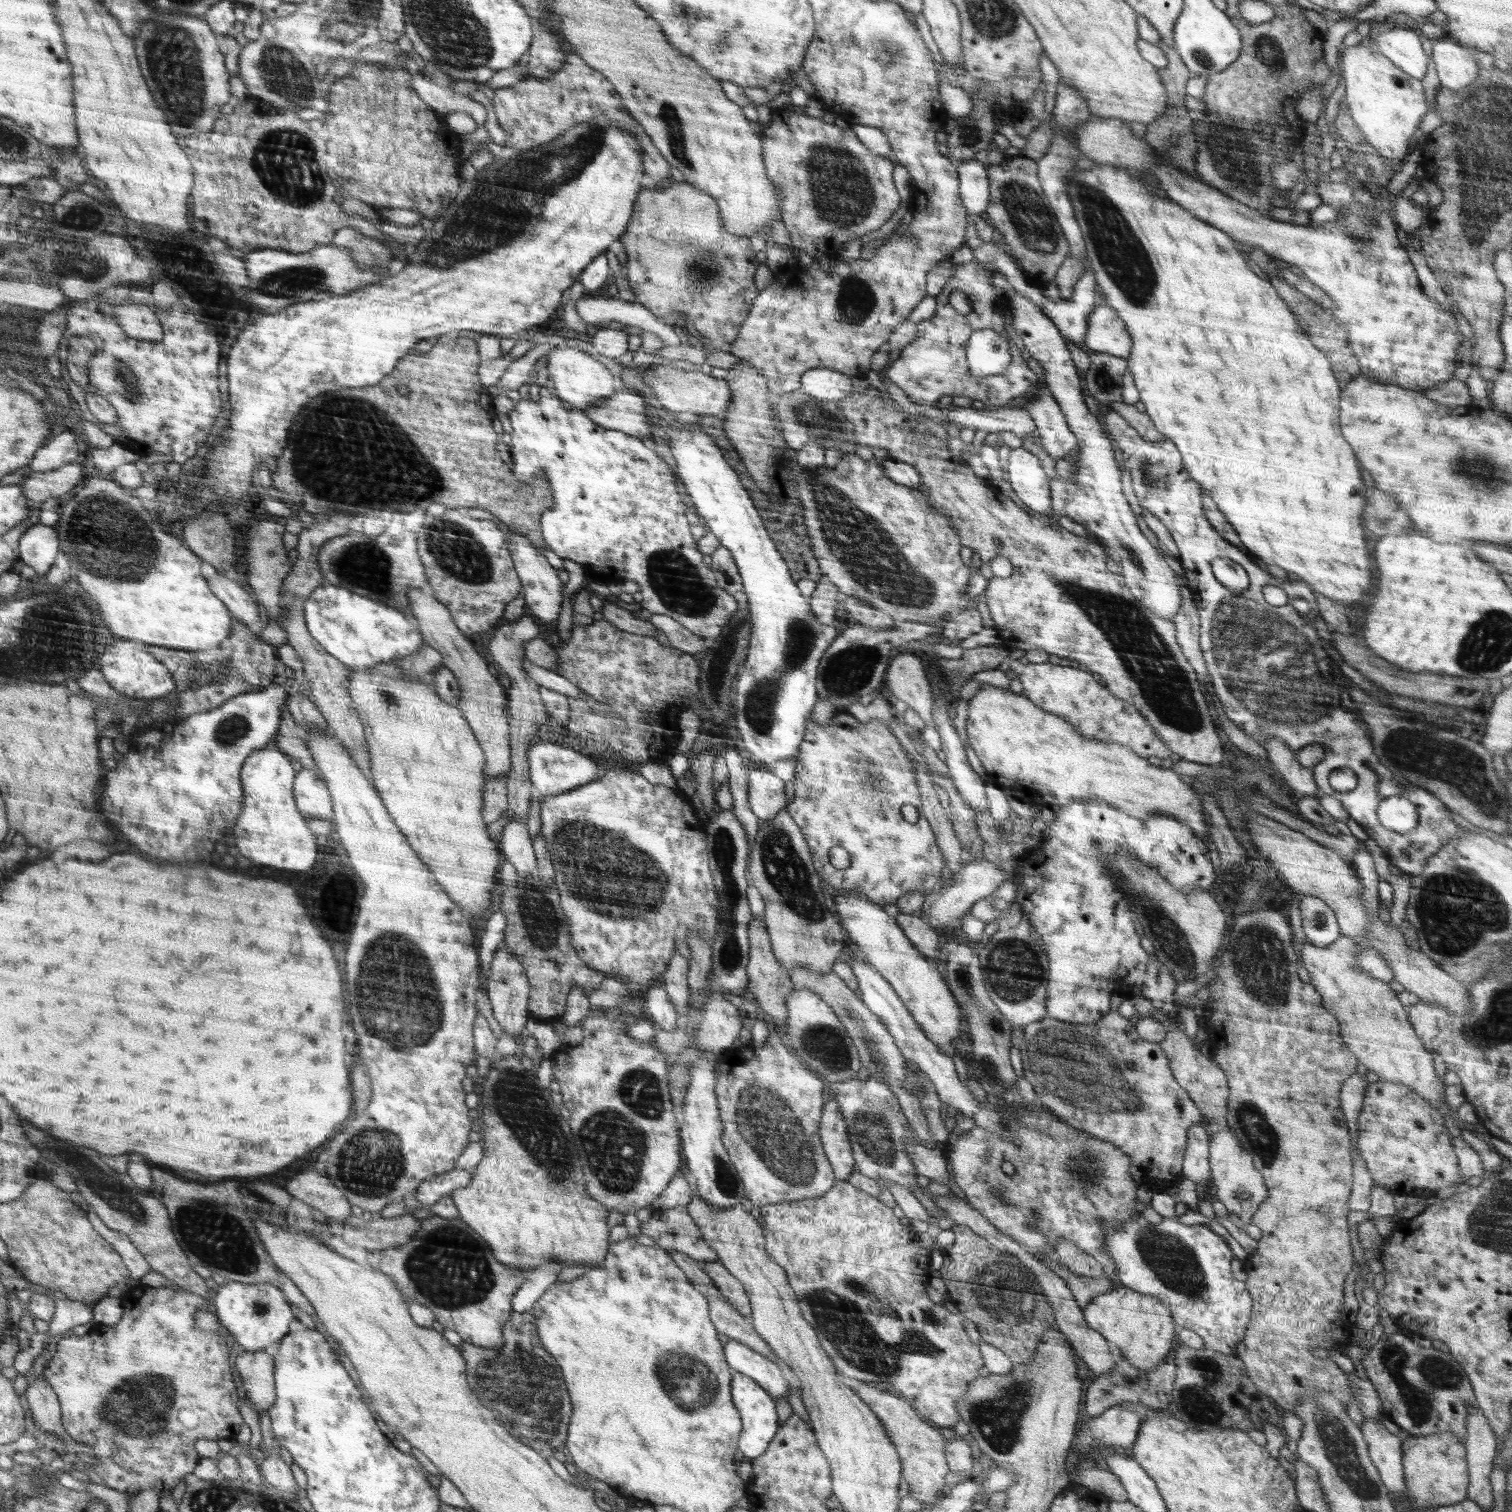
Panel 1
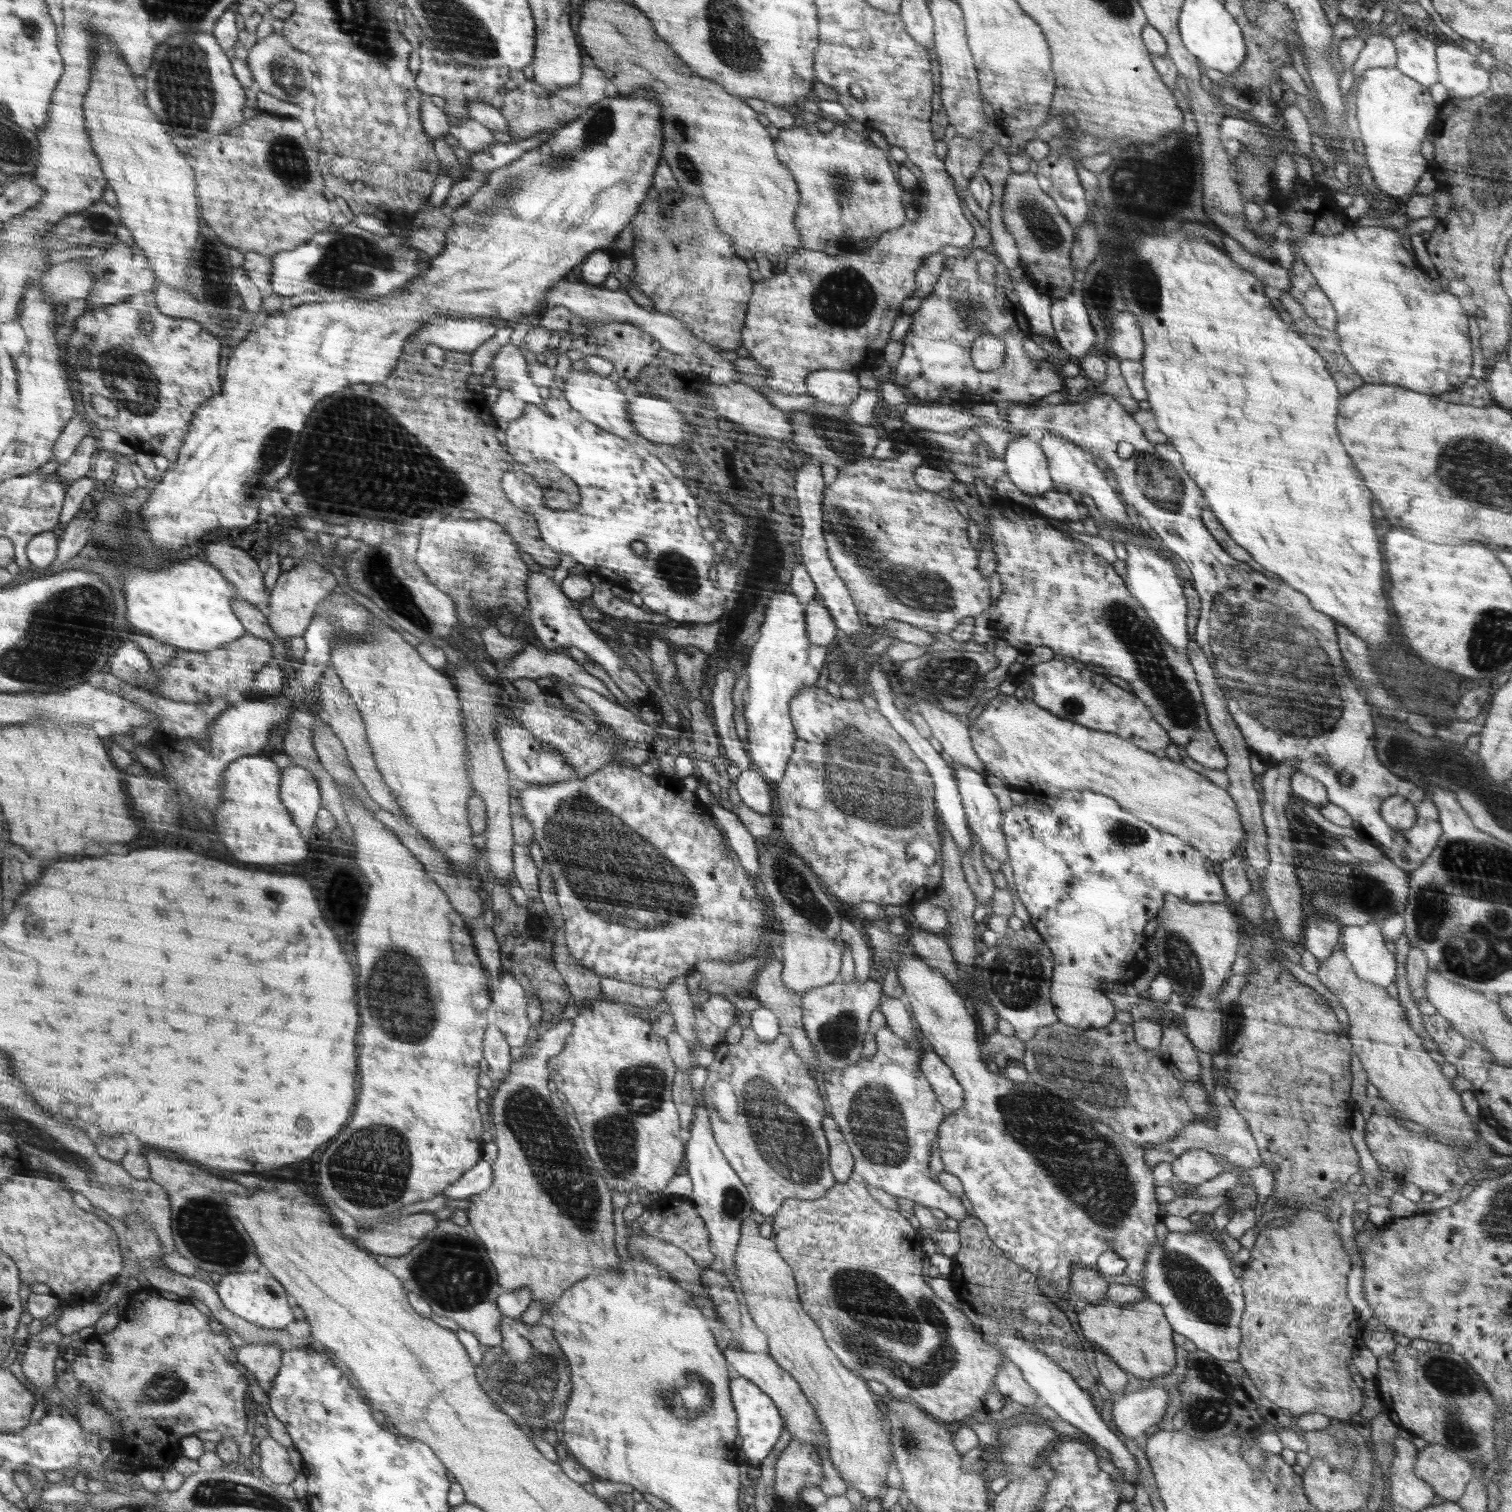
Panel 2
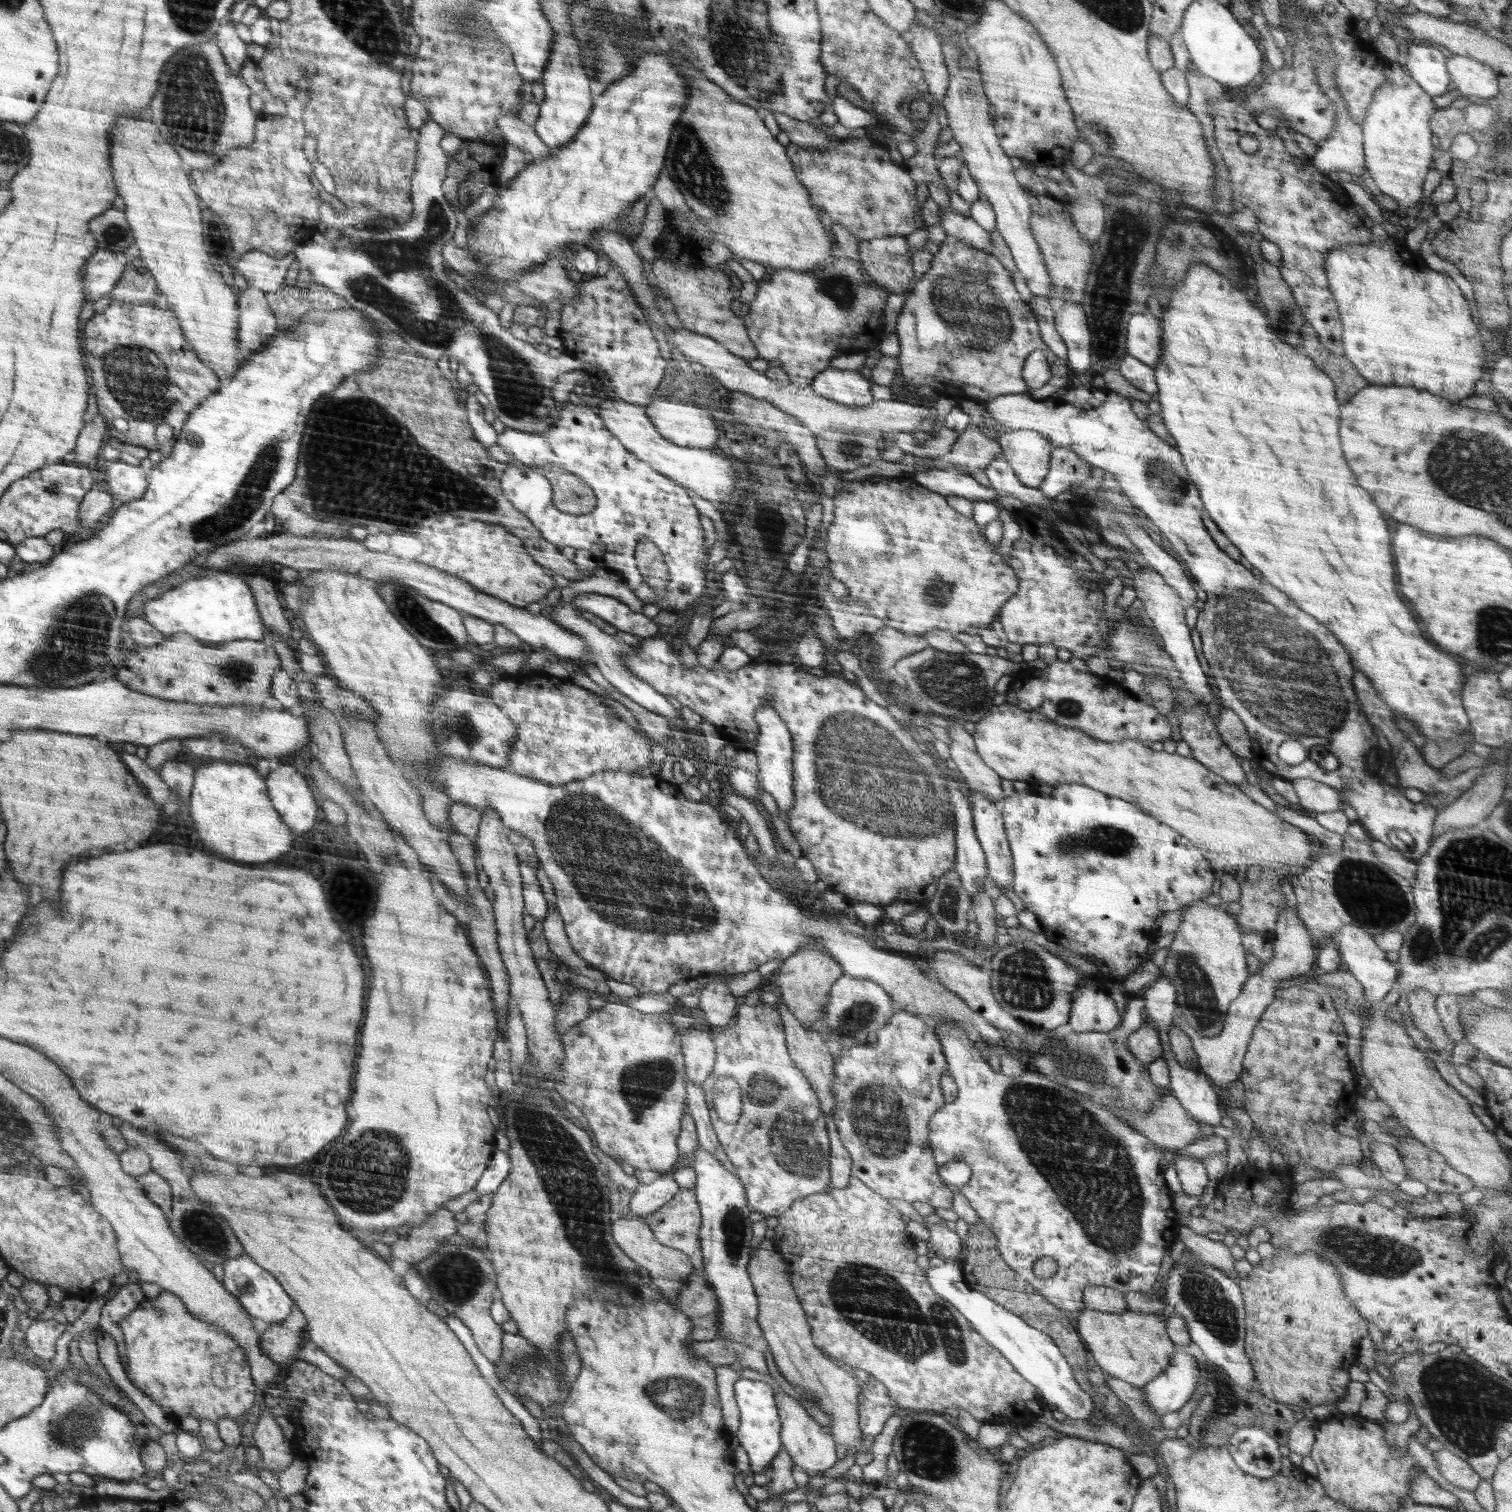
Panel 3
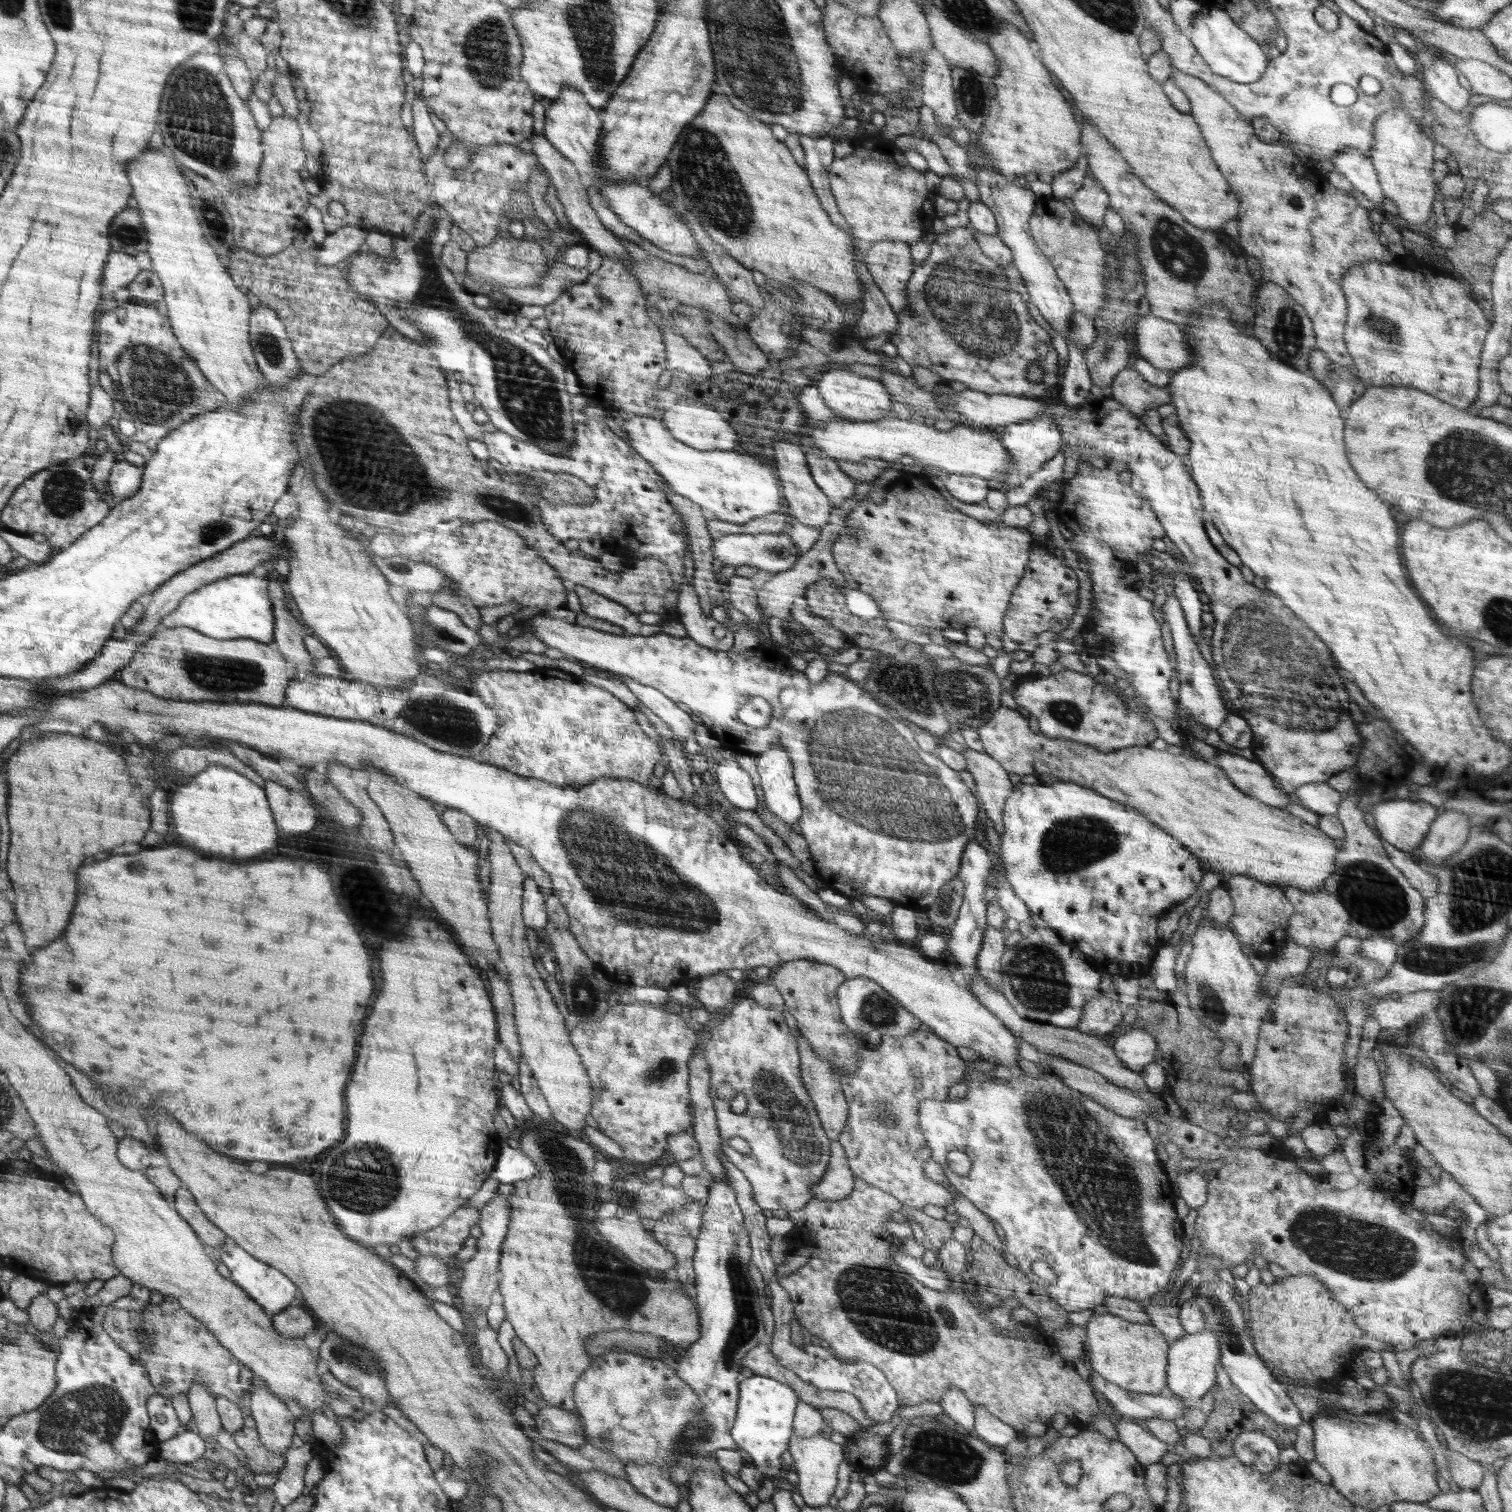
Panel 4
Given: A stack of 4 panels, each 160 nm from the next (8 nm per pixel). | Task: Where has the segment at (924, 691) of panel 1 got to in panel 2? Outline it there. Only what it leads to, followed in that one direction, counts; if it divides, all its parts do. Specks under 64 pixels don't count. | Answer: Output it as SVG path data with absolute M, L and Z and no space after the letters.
M925 699L916 701L920 713L931 728L931 736L937 738L943 751L949 754L954 763L958 763L988 777L984 763L972 748L969 726L960 721L956 714L938 709Z

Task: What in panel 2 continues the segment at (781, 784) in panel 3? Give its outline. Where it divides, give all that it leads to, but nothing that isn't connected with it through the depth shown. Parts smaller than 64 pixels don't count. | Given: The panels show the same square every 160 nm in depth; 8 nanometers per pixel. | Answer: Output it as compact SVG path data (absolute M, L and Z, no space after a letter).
M778 591L768 600L764 623L750 646L751 653L746 668L748 686L744 693L744 718L747 722L748 737L745 747L752 766L762 772L762 776L777 784L784 778L786 768L791 767L790 760L797 739L790 716L790 701L803 688L816 684L828 654L828 646L814 645L809 639L808 622L805 621L805 604L801 603L794 593L787 591Z

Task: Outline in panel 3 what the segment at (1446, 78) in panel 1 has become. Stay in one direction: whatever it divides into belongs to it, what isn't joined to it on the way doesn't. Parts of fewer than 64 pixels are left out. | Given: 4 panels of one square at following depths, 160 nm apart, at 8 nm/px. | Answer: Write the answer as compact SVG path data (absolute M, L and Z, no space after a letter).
M1452 53L1446 59L1447 71L1460 96L1487 99L1499 91L1497 73L1491 66L1466 55Z

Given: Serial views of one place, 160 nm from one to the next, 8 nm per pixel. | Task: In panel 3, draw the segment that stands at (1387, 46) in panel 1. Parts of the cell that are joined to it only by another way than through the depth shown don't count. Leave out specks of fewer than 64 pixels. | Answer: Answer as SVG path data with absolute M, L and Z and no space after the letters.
M1409 42L1403 46L1402 65L1407 73L1431 97L1442 96L1450 90L1446 57L1434 46Z

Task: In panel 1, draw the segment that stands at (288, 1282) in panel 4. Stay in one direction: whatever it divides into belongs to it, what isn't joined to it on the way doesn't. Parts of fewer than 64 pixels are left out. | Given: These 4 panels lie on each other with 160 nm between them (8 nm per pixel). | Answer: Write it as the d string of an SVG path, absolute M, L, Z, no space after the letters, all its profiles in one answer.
M227 1281L215 1293L211 1307L222 1326L230 1331L238 1346L242 1346L246 1352L273 1351L285 1339L288 1326L294 1320L294 1312L290 1310L282 1292L274 1288L274 1284L265 1282L242 1284Z

